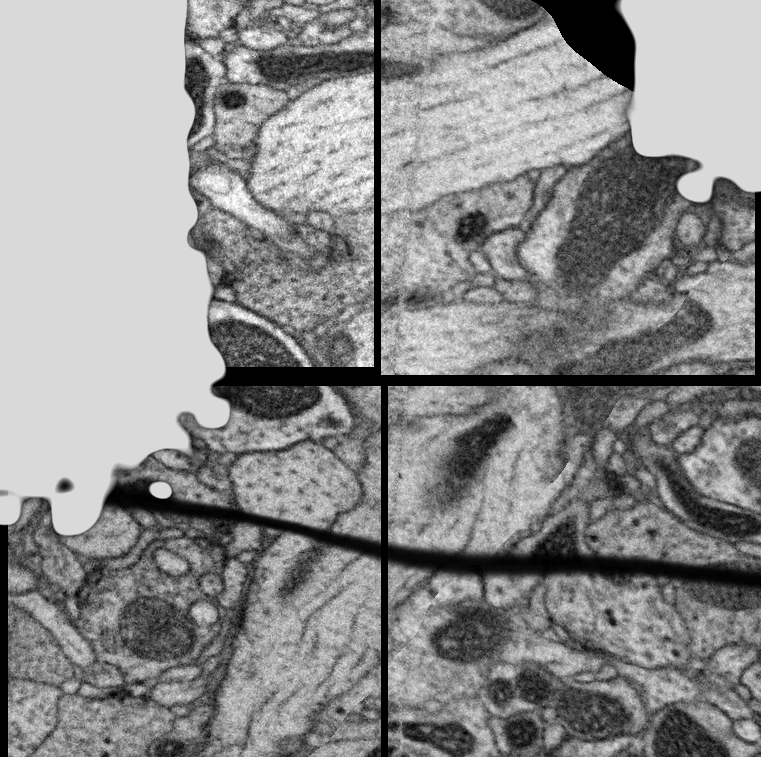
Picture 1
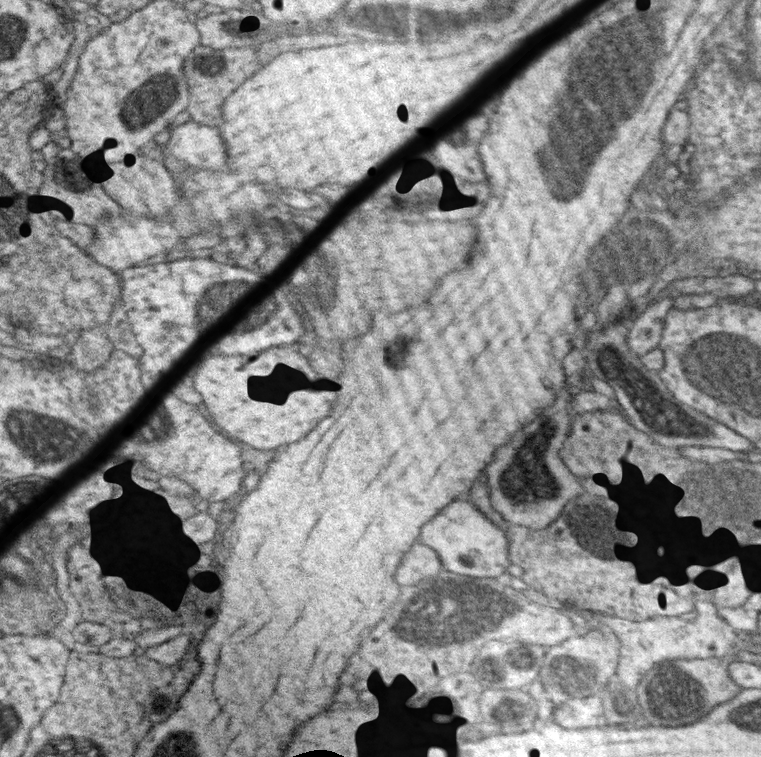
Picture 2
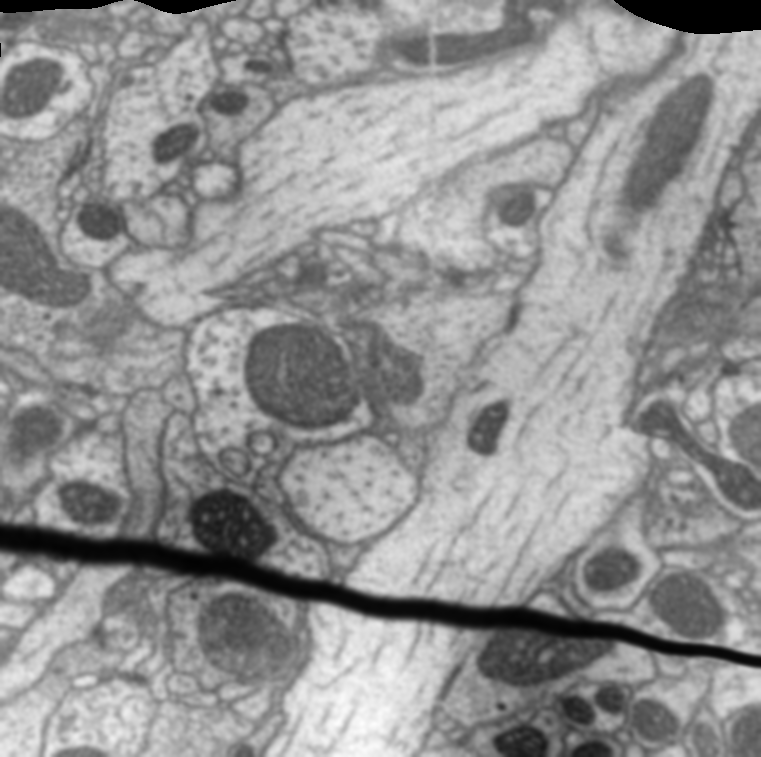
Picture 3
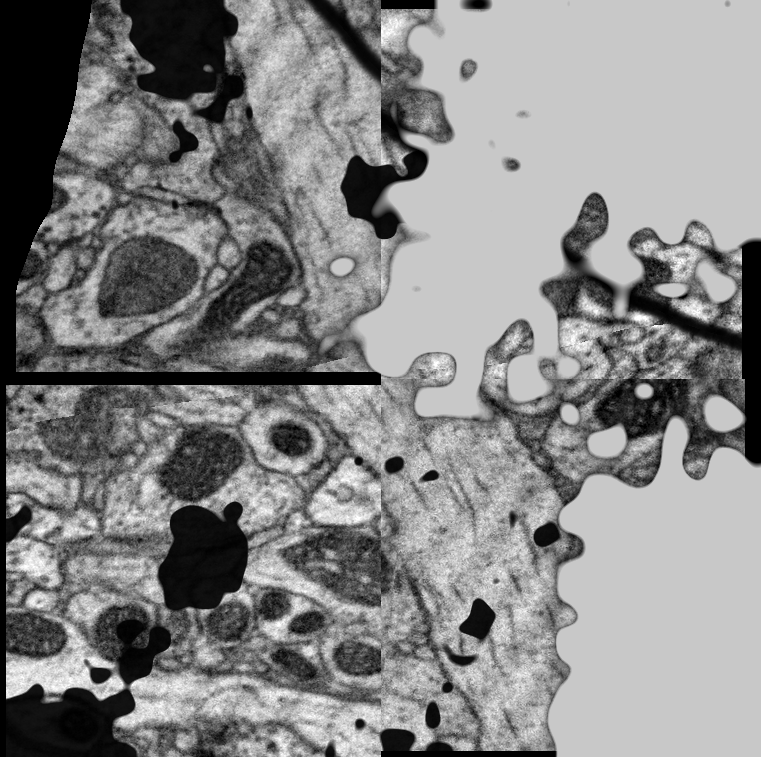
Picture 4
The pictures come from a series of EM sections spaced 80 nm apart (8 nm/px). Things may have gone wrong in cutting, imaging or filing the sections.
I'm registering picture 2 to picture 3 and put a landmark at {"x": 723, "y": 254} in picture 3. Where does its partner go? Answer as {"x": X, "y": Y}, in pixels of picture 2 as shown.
{"x": 674, "y": 190}

